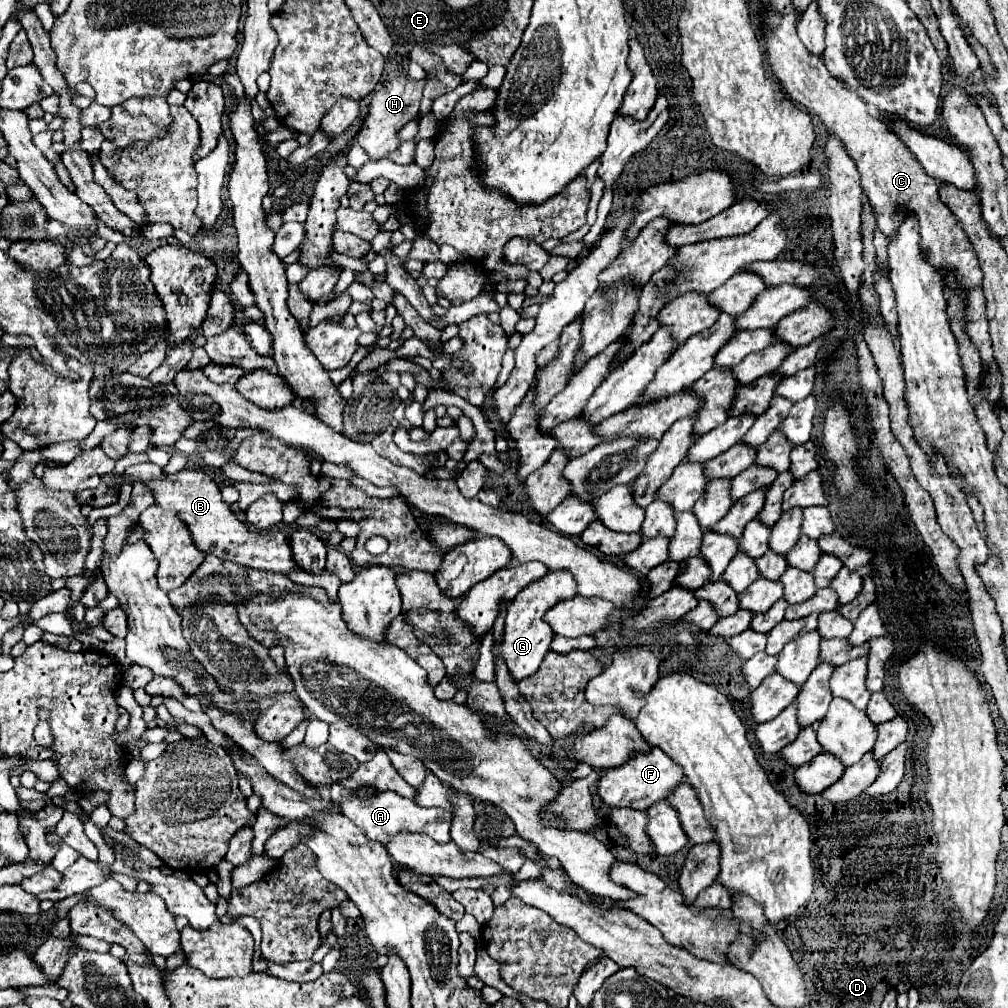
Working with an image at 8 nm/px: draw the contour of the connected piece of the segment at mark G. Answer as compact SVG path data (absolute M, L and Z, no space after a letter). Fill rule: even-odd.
M556 571L556 573L548 573L544 579L538 579L536 583L530 583L524 591L520 591L520 595L510 603L510 607L506 609L506 619L504 619L504 633L502 633L502 641L500 645L496 645L492 649L494 659L502 659L504 665L508 667L510 677L518 683L530 675L534 675L544 659L544 655L550 649L552 643L552 629L544 627L542 615L556 605L562 599L570 599L574 597L576 591L576 583L570 577L568 571Z

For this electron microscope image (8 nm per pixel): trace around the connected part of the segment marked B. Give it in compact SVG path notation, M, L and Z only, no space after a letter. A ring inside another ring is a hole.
M182 469L174 475L166 475L164 479L150 479L144 485L152 491L158 507L174 511L176 517L186 523L194 539L194 545L202 553L210 553L218 559L228 559L244 567L274 571L284 575L296 567L292 559L290 543L284 537L284 533L274 529L266 533L256 533L246 529L246 525L240 523L238 517L230 511L230 507L222 501L220 487L206 473L194 469Z

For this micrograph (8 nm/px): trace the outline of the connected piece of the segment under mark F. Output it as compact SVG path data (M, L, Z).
M652 747L648 753L636 753L628 763L620 767L612 767L606 773L600 773L598 779L598 795L608 807L632 807L636 811L644 811L656 801L668 797L668 793L682 781L684 771L668 757L660 747Z

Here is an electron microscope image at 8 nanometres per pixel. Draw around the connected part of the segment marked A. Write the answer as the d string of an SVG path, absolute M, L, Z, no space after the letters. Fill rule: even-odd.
M338 783L330 786L330 795L334 803L340 803L340 811L348 819L352 819L352 823L356 823L364 831L364 835L368 839L372 839L372 841L386 843L398 831L426 833L432 839L436 839L438 843L448 843L450 841L450 821L452 821L452 815L446 809L440 809L440 807L430 807L430 809L418 807L412 799L400 797L394 791L376 791L376 795L364 795L364 801L360 803L358 795L352 795L350 789L344 789Z

